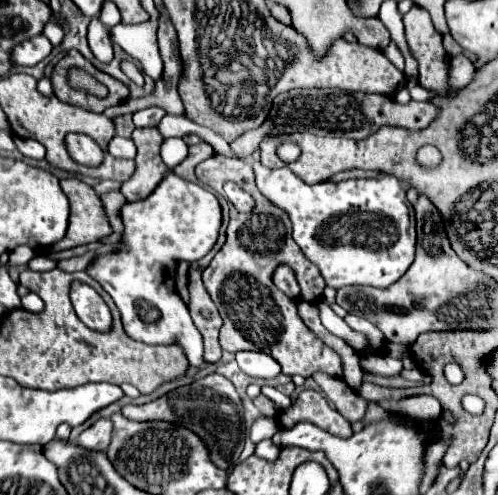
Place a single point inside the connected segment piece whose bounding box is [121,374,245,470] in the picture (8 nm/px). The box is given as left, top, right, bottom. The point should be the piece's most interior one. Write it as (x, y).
(211, 407)

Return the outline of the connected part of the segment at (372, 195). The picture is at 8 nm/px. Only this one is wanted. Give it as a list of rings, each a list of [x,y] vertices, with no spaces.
[[[259,160],[251,162],[257,186],[275,206],[281,206],[293,222],[293,238],[303,254],[321,270],[327,286],[343,288],[349,284],[369,284],[387,288],[401,278],[413,264],[416,253],[416,221],[413,207],[407,202],[407,190],[389,174],[379,178],[351,178],[343,182],[305,184],[291,170],[271,170]]]

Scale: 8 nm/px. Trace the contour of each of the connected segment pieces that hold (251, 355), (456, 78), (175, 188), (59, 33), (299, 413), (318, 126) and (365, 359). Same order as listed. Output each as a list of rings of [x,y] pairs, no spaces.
[[[237,352],[239,368],[253,378],[275,378],[281,372],[281,366],[263,352]]]
[[[455,56],[451,58],[451,68],[449,68],[449,86],[451,94],[457,90],[465,88],[473,80],[473,64],[465,56]]]
[[[169,170],[167,178],[147,198],[121,206],[121,220],[121,248],[107,256],[97,254],[87,266],[87,274],[113,298],[129,338],[145,344],[177,342],[183,346],[191,366],[201,366],[205,362],[203,338],[193,324],[189,308],[177,294],[176,268],[177,262],[195,262],[215,246],[221,228],[219,200],[209,190]]]
[[[51,20],[51,22],[45,26],[43,34],[49,38],[49,42],[51,42],[53,46],[59,46],[61,40],[63,40],[63,36],[65,36],[65,30],[63,30],[61,24],[57,24],[57,20]]]
[[[303,390],[299,394],[297,402],[289,410],[279,414],[279,422],[281,422],[283,428],[293,426],[299,420],[313,422],[315,426],[325,428],[325,430],[329,430],[331,434],[337,434],[337,436],[353,434],[351,424],[341,414],[337,414],[337,410],[333,410],[327,404],[323,394],[319,394],[315,390]]]
[[[305,88],[305,90],[289,90],[279,94],[273,100],[271,114],[263,126],[257,130],[249,130],[239,136],[231,148],[239,158],[249,158],[253,150],[259,148],[259,142],[265,134],[291,134],[291,132],[311,132],[317,136],[341,136],[363,140],[369,134],[377,132],[383,124],[403,126],[409,130],[421,130],[429,126],[439,108],[433,102],[407,102],[401,106],[393,96],[383,94],[357,94],[357,92],[343,92],[343,90],[329,90],[329,88]]]
[[[375,354],[375,356],[361,356],[361,370],[367,374],[379,374],[379,376],[395,376],[403,368],[401,360],[389,358],[387,354]]]

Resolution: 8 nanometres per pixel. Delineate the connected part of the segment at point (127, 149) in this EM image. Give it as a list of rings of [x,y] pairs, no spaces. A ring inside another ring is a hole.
[[[113,136],[111,142],[107,144],[107,152],[115,158],[135,158],[135,144],[129,138],[121,138],[121,136]]]

